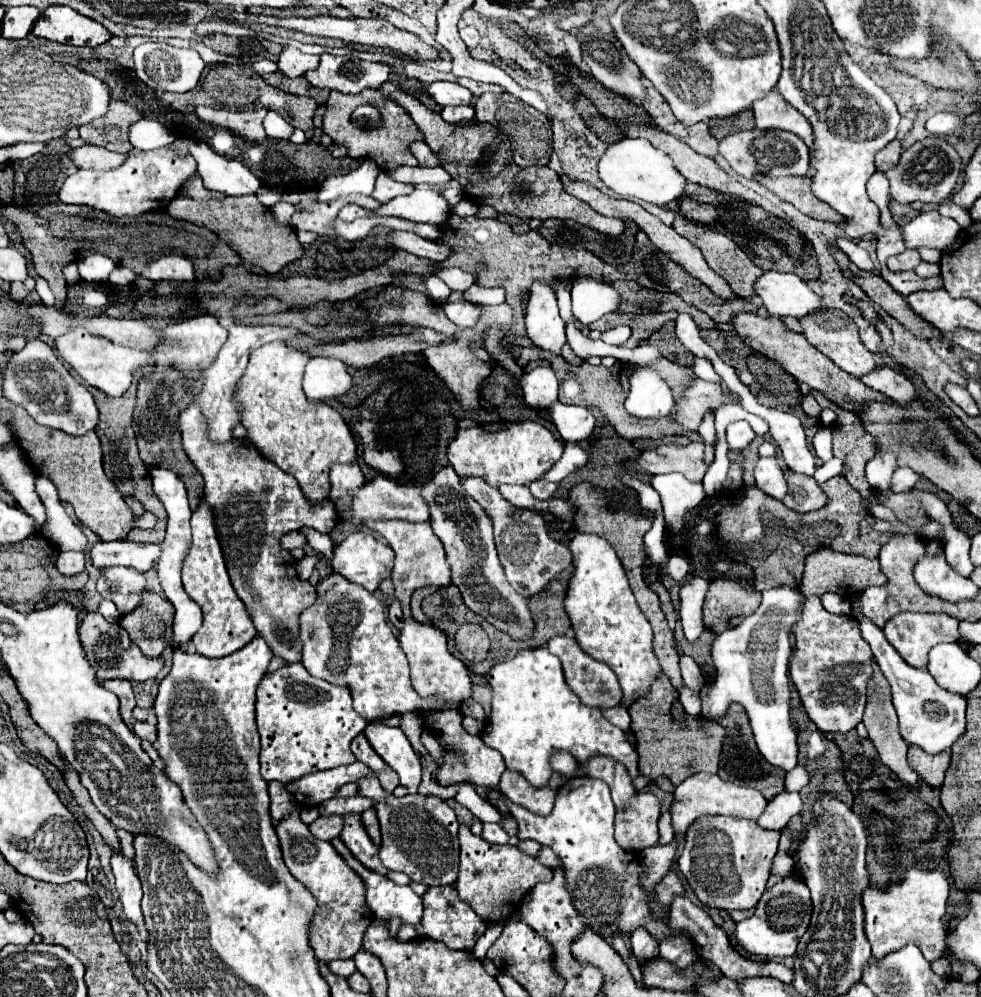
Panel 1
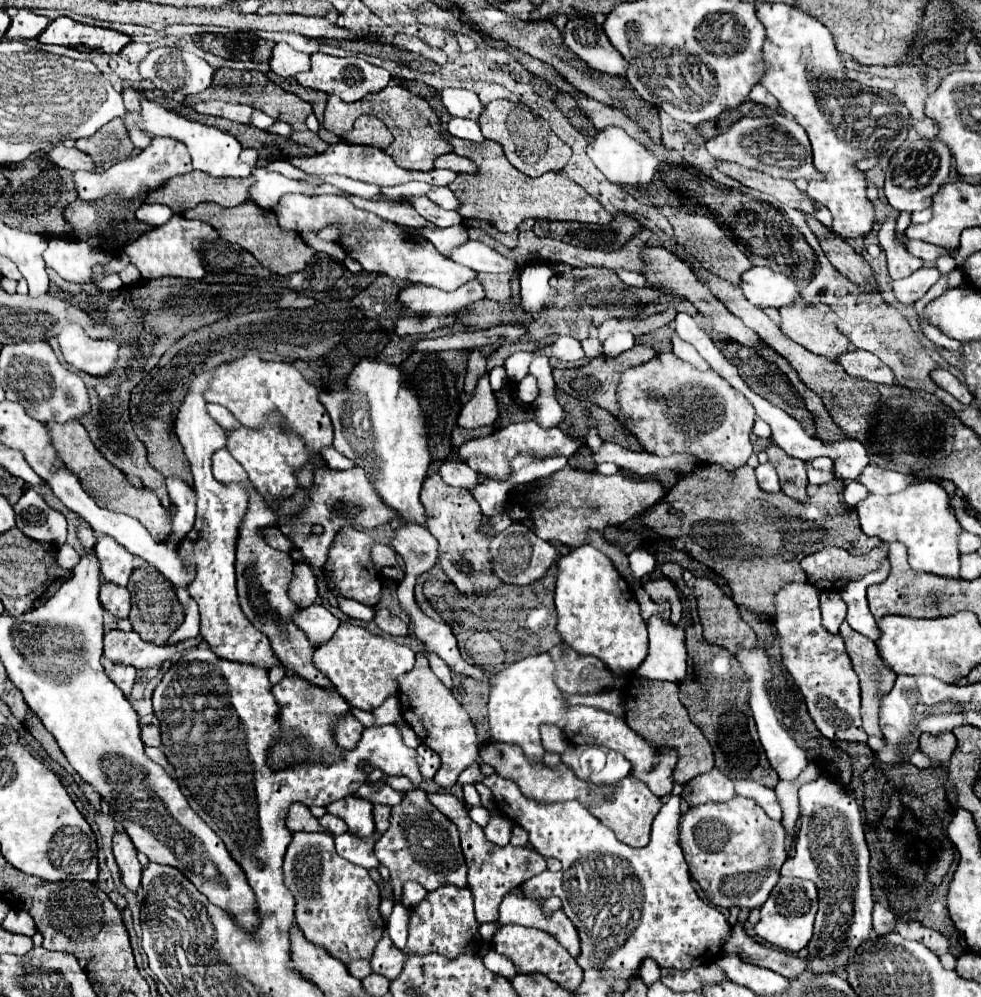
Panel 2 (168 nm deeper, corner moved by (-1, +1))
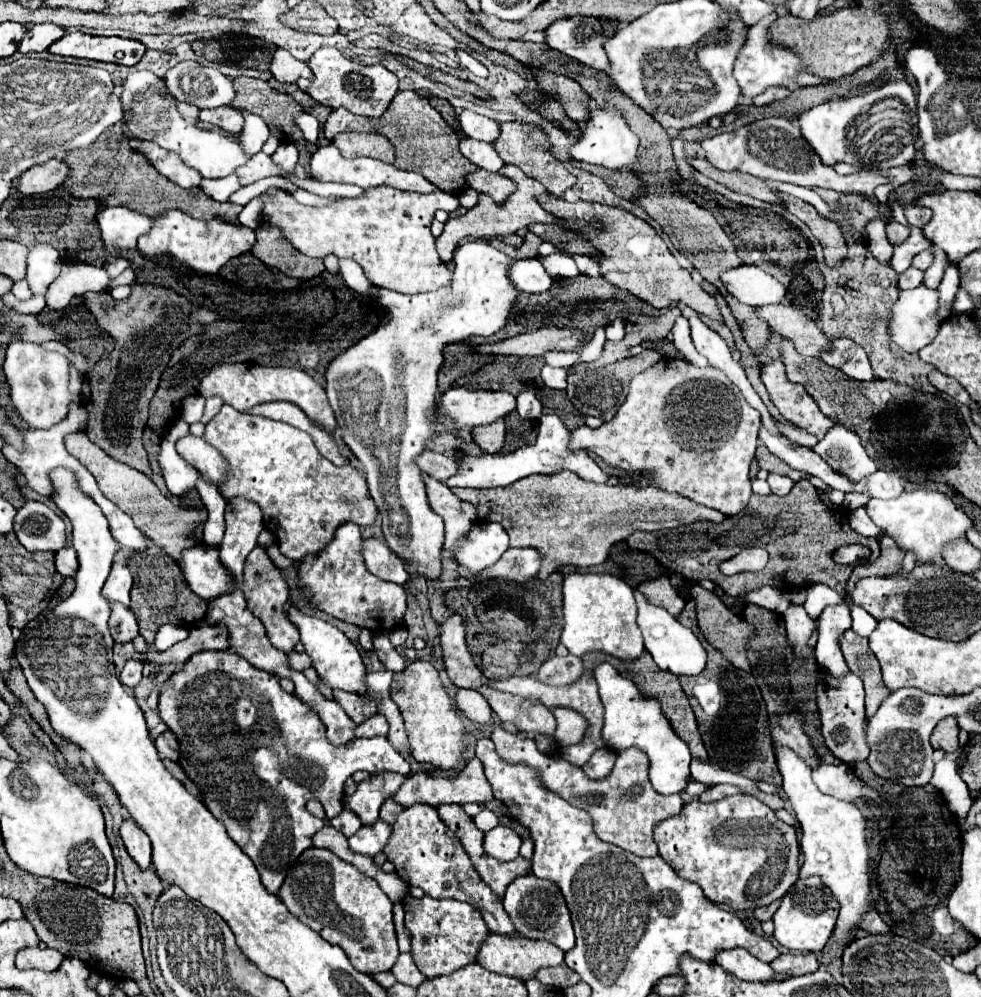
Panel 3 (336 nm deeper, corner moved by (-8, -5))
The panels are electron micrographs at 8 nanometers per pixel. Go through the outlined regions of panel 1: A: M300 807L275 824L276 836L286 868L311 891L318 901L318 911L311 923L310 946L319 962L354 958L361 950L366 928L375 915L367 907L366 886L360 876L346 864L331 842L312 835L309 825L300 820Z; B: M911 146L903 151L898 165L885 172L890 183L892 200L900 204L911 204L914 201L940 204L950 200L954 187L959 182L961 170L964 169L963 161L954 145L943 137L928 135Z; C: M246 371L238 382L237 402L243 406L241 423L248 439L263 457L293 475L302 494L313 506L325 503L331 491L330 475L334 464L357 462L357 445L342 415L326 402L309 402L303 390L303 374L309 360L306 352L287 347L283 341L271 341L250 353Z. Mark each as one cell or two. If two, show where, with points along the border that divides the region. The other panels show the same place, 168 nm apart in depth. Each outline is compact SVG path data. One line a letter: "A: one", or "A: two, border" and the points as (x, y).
A: one
B: one
C: one

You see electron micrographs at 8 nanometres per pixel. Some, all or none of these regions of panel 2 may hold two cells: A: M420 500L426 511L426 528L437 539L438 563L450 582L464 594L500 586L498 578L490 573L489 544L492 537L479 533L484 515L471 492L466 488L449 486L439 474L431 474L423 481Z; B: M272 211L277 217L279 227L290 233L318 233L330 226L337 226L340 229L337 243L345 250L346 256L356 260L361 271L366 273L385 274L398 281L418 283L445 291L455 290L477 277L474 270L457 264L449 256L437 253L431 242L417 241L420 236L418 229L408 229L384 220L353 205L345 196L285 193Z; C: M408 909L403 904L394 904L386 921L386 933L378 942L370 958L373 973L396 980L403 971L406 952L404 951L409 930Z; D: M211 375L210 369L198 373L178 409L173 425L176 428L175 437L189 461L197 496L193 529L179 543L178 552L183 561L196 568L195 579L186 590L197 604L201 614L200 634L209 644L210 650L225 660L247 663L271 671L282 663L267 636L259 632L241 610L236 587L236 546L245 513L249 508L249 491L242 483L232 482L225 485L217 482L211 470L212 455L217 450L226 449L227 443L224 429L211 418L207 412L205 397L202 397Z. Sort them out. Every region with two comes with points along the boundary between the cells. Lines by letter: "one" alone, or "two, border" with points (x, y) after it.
A: one
B: one
C: two, border (386, 932), (388, 937), (403, 950)
D: one

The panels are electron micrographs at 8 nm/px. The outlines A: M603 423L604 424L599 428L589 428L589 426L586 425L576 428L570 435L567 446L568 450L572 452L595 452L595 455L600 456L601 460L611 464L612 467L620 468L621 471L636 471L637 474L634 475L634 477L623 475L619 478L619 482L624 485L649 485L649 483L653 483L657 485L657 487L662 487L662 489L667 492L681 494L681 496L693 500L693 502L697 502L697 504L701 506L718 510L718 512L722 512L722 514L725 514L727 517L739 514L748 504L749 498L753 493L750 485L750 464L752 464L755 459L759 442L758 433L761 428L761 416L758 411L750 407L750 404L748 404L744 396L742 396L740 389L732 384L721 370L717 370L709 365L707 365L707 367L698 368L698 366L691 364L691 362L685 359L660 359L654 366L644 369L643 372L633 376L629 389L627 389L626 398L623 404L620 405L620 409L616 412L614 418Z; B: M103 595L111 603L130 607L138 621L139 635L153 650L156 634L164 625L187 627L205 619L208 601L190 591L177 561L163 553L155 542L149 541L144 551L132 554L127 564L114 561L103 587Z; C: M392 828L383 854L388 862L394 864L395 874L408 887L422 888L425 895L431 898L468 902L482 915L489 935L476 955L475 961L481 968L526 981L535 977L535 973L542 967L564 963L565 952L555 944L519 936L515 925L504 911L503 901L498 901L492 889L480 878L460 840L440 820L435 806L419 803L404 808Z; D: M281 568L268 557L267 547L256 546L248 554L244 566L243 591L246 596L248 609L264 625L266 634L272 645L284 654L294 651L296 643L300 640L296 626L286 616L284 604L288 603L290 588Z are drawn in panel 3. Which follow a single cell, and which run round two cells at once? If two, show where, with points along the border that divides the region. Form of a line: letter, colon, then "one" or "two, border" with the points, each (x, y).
A: one
B: two, border (127, 564), (132, 577), (129, 606)
C: two, border (489, 933), (494, 932), (500, 935), (518, 936)
D: one

